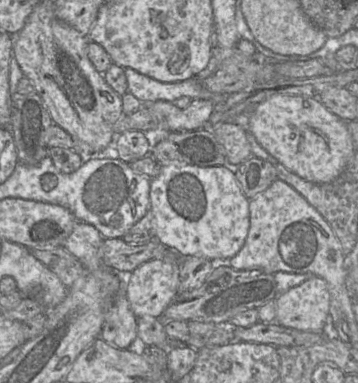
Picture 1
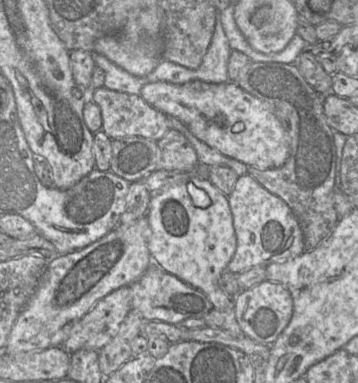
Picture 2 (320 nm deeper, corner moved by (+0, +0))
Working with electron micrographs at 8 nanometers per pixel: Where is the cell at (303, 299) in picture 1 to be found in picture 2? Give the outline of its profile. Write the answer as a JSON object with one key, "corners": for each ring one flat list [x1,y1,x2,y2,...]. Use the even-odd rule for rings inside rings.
{"corners":[[265,279,247,290,240,290,233,298,233,308,245,336,261,344,272,345,291,320,293,299,284,285]]}

